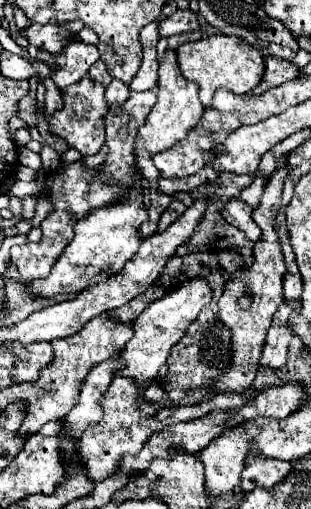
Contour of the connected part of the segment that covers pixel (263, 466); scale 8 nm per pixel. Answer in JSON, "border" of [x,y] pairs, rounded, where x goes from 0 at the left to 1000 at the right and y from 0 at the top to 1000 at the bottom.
{"border":[[[810,878],[791,898],[791,921],[772,933],[772,957],[785,969],[817,965],[823,957],[862,965],[913,945],[926,937],[926,925],[939,925],[939,910],[855,898],[823,878]]]}

